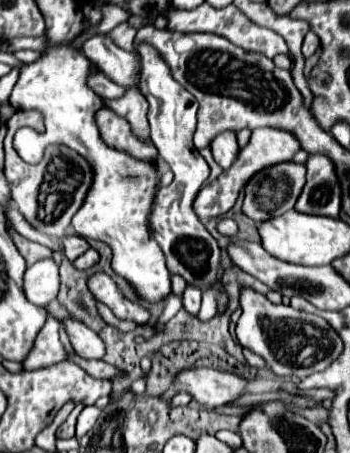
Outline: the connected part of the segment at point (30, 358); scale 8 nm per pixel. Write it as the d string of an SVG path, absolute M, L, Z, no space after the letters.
M54 316L46 318L44 328L38 332L28 356L22 360L22 366L28 370L44 368L58 364L60 360L66 360L66 350L58 340L58 322Z

